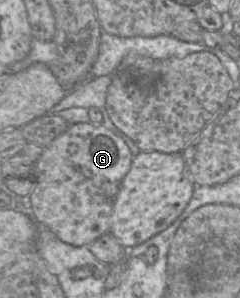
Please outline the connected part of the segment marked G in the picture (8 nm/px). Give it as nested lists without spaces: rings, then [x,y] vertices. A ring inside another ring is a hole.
[[[90,122],[70,124],[64,133],[44,147],[37,160],[37,183],[27,199],[29,214],[61,241],[88,247],[95,239],[110,232],[113,203],[133,158],[127,144],[103,125]]]

